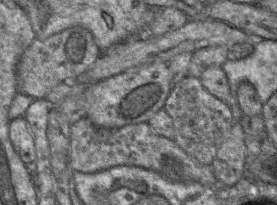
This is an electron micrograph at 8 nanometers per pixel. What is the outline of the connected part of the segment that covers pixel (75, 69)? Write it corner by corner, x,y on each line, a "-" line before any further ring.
73,26
44,40
34,39
22,54
17,66
17,90
36,99
46,95
60,83
72,83
99,58
101,50
93,35
82,26

